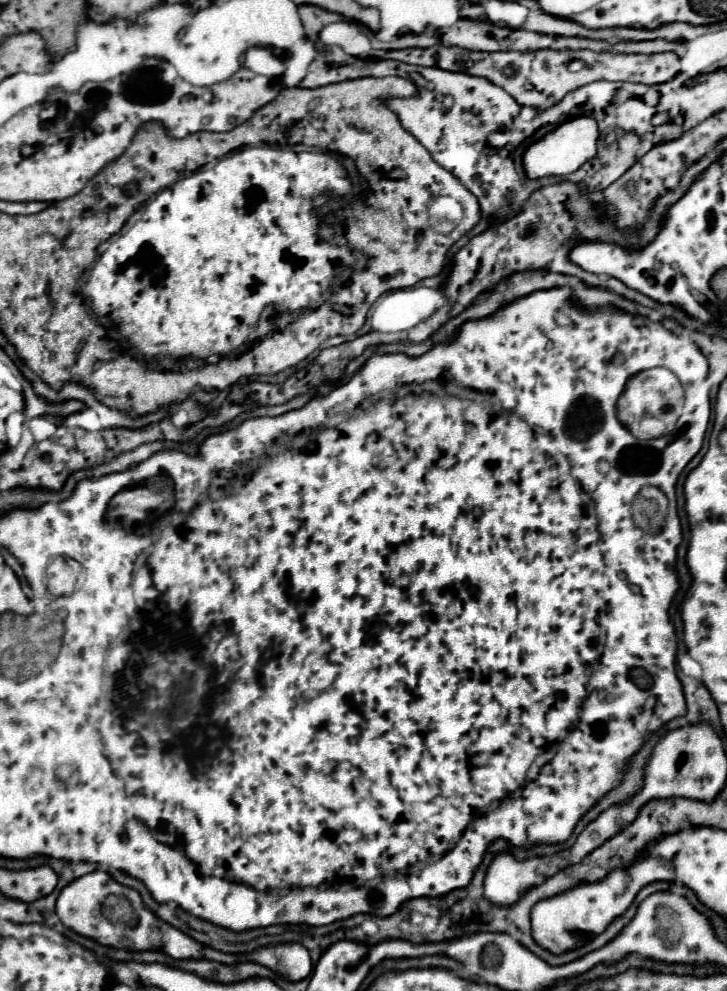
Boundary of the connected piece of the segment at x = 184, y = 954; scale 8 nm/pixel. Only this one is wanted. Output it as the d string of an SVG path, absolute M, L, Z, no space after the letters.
M160 924L162 928L162 950L172 958L204 958L204 946L198 944L194 938L184 934L182 930Z

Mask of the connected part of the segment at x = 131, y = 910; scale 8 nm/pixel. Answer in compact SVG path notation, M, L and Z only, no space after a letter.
M96 870L72 880L62 888L56 900L56 914L64 926L76 934L98 940L100 944L126 950L152 950L152 926L160 920L142 906L142 898L134 888L118 884L108 872Z

